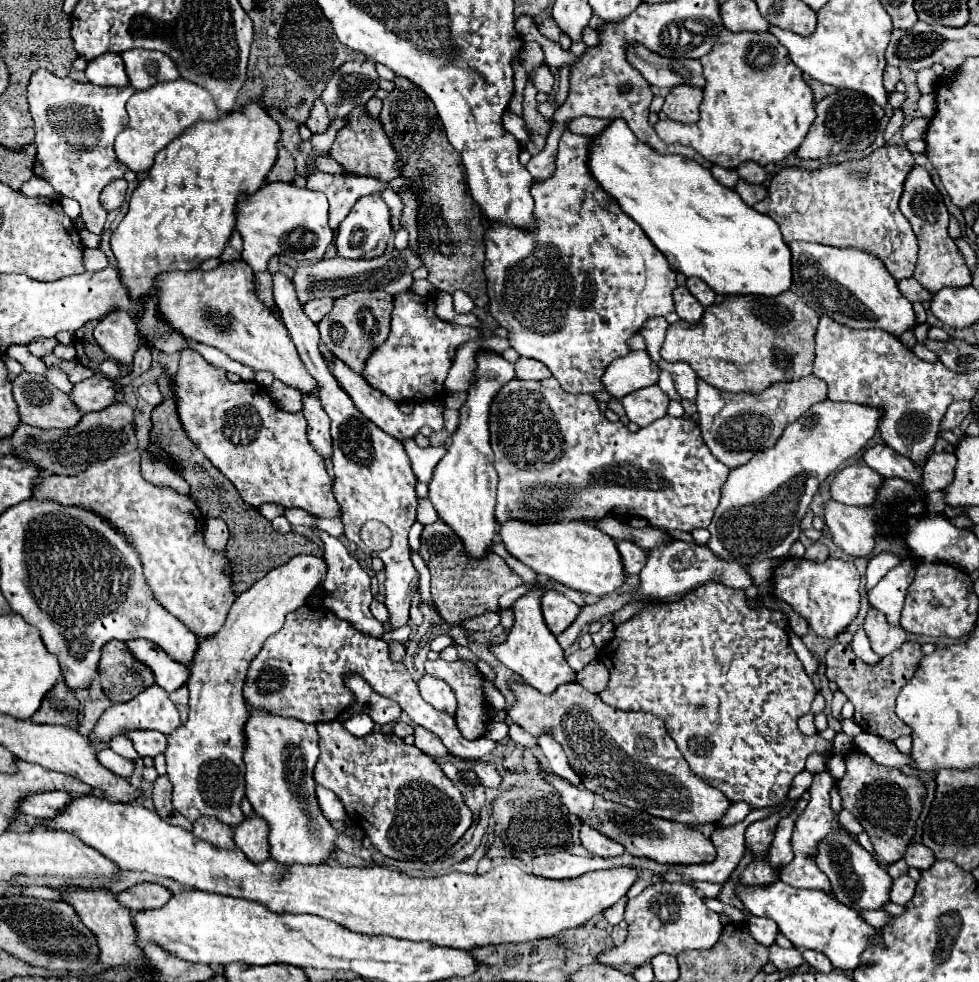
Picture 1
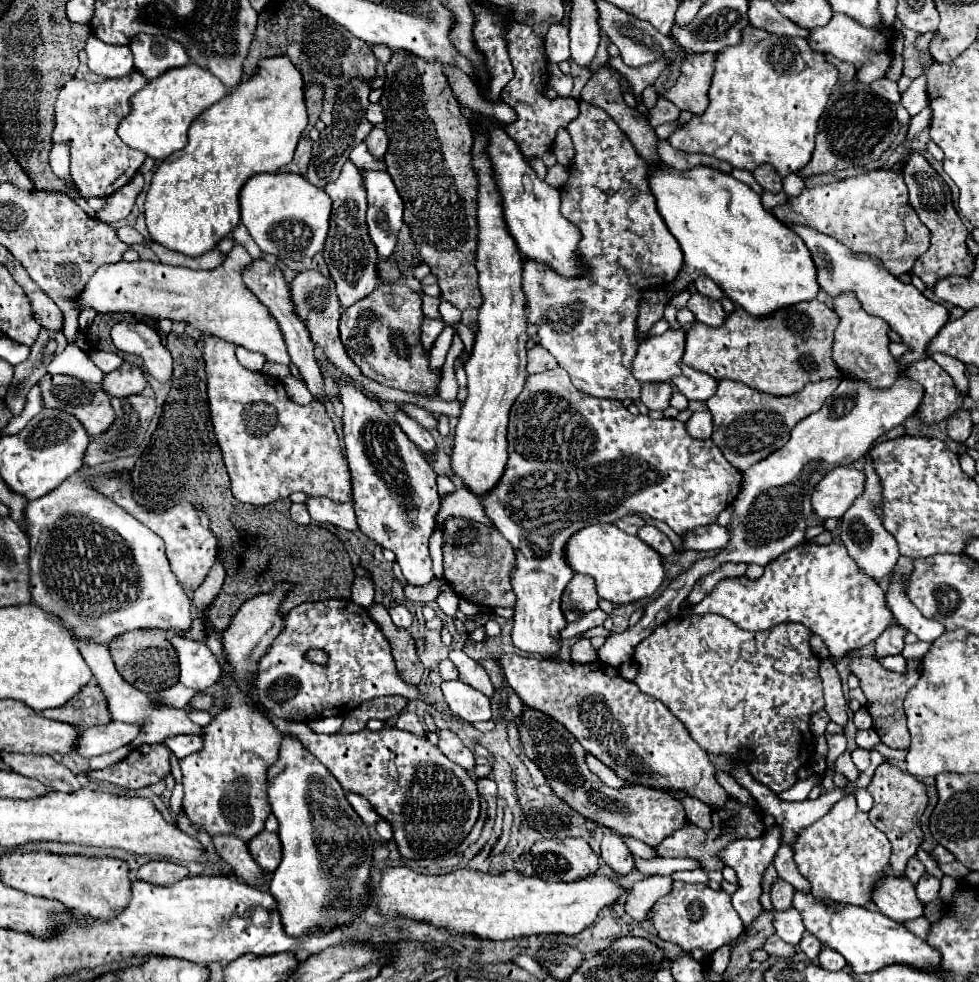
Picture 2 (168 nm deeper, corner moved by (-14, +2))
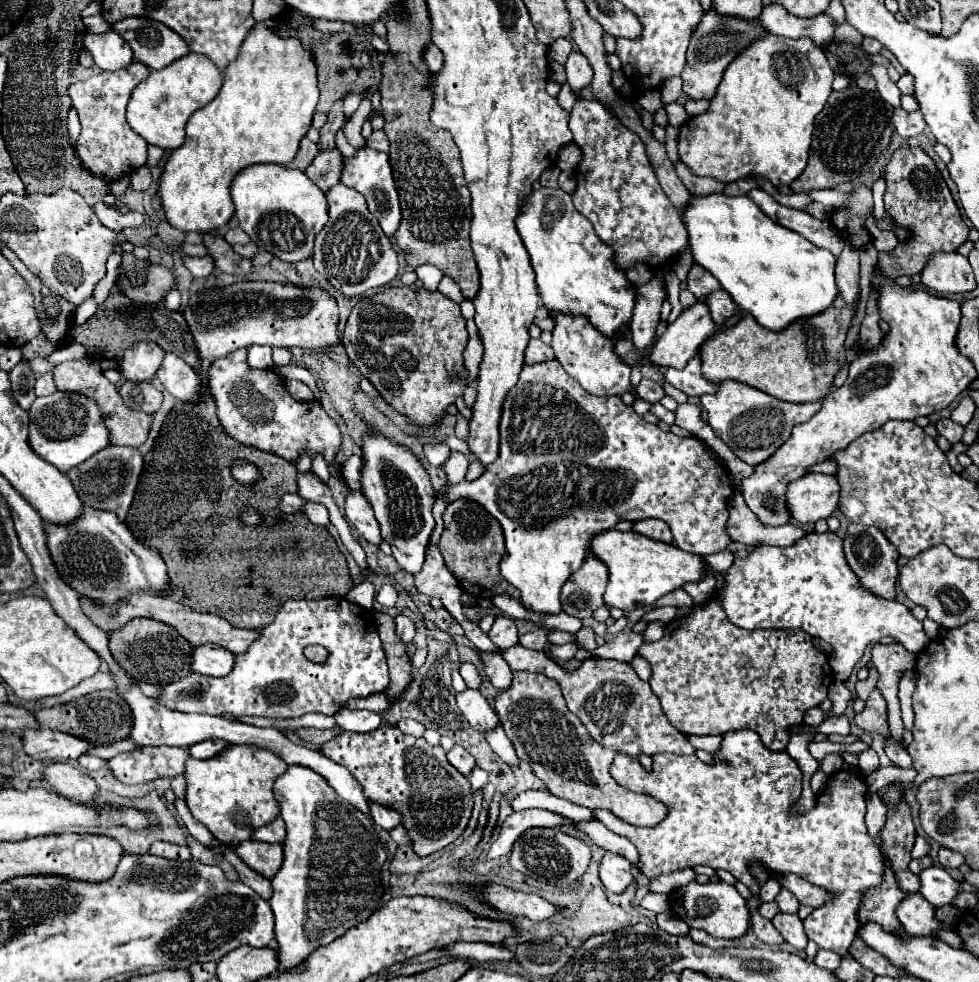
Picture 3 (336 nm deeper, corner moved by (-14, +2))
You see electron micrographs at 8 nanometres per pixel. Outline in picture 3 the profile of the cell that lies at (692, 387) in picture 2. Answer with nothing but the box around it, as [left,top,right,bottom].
[666,358,718,396]

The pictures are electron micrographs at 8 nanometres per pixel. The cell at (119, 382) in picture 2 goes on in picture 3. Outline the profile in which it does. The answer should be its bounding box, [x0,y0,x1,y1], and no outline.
[120,342,164,382]

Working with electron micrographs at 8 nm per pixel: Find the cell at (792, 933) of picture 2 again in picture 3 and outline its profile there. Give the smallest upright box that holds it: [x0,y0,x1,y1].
[772,912,806,952]

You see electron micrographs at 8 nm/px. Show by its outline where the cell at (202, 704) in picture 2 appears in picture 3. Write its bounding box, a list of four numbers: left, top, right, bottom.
[158,598,388,718]

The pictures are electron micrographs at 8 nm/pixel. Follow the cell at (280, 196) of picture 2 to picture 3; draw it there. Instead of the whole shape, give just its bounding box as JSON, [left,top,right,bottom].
[230,164,328,262]

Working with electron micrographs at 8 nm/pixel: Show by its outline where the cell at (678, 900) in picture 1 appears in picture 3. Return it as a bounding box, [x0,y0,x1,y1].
[670,880,750,938]

